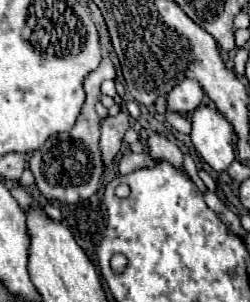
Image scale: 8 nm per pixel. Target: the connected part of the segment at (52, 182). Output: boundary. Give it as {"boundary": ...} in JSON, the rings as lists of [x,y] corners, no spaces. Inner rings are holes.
{"boundary":[[[107,52],[101,62],[101,66],[91,72],[85,80],[85,94],[87,100],[83,104],[81,116],[75,122],[75,126],[69,132],[57,134],[53,138],[49,138],[43,148],[35,150],[29,158],[29,168],[35,176],[35,184],[41,192],[43,198],[47,200],[57,200],[57,202],[65,202],[65,204],[73,204],[79,200],[87,200],[91,198],[97,190],[99,184],[103,180],[103,162],[101,162],[101,152],[99,152],[99,128],[101,128],[101,118],[95,112],[95,104],[101,98],[101,82],[105,78],[115,78],[115,68],[113,62],[109,60]]]}

